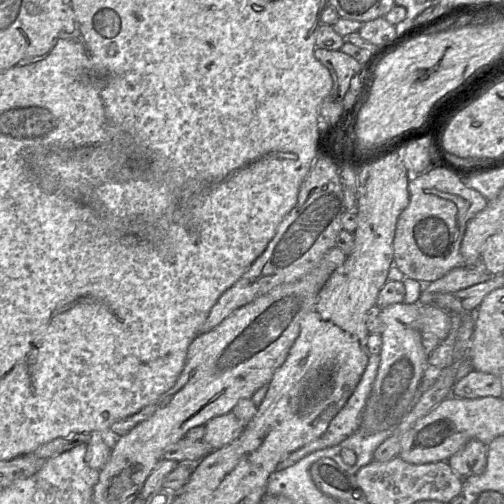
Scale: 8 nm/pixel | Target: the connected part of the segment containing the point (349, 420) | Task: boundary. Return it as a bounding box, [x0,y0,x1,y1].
[276,354,380,470]

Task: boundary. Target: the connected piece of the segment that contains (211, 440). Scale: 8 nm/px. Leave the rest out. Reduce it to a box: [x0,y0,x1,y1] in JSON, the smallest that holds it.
[203,411,245,449]

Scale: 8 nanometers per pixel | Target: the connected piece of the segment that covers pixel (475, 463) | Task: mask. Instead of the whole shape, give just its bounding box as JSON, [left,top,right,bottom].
[447,439,487,479]

